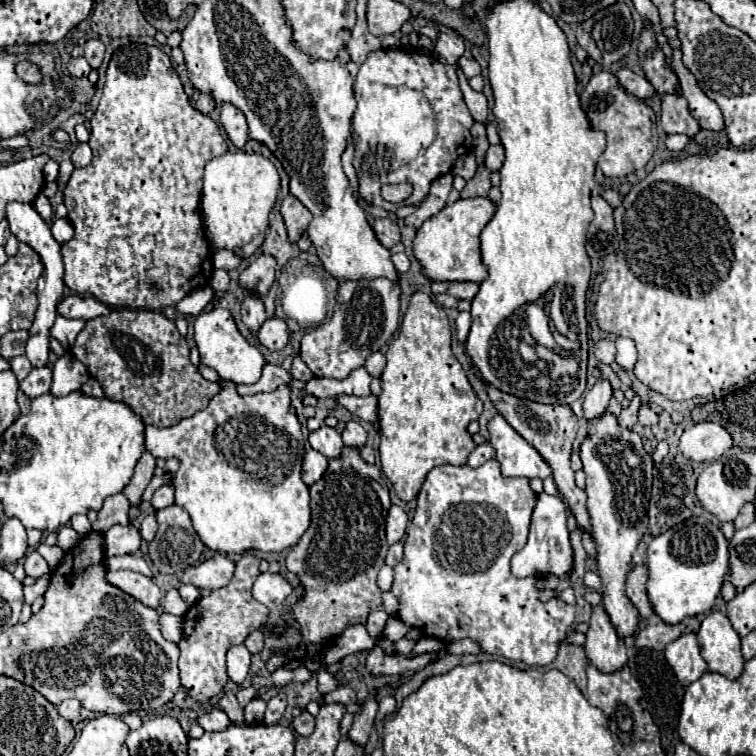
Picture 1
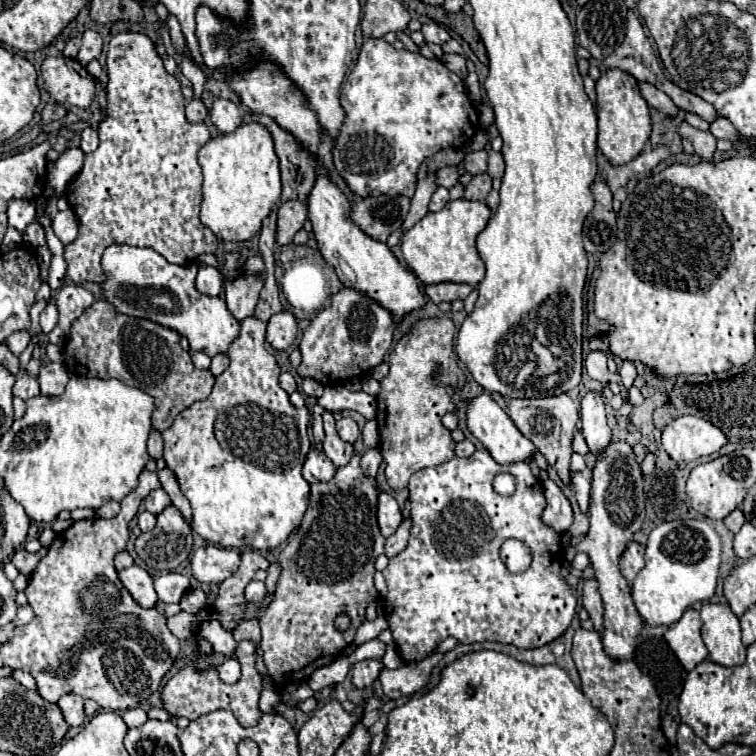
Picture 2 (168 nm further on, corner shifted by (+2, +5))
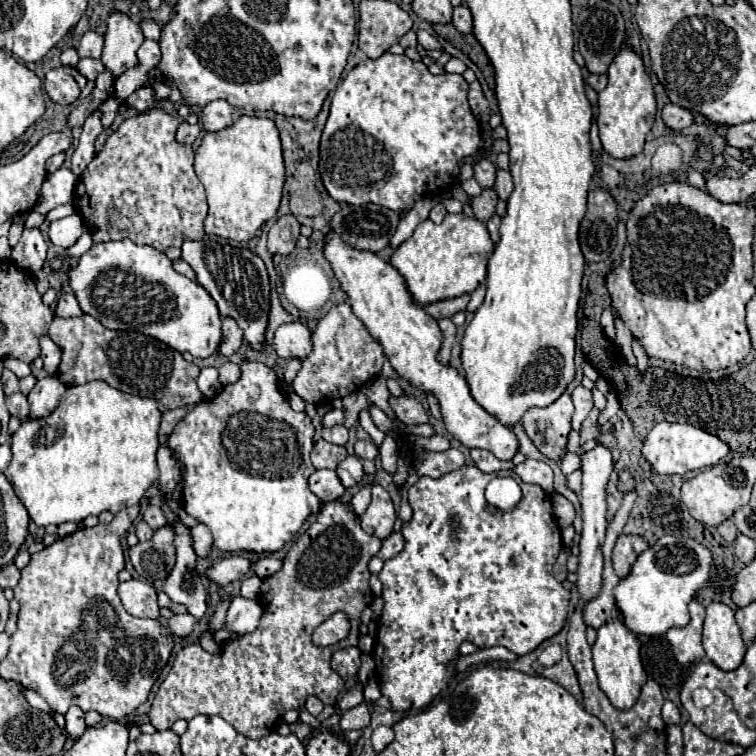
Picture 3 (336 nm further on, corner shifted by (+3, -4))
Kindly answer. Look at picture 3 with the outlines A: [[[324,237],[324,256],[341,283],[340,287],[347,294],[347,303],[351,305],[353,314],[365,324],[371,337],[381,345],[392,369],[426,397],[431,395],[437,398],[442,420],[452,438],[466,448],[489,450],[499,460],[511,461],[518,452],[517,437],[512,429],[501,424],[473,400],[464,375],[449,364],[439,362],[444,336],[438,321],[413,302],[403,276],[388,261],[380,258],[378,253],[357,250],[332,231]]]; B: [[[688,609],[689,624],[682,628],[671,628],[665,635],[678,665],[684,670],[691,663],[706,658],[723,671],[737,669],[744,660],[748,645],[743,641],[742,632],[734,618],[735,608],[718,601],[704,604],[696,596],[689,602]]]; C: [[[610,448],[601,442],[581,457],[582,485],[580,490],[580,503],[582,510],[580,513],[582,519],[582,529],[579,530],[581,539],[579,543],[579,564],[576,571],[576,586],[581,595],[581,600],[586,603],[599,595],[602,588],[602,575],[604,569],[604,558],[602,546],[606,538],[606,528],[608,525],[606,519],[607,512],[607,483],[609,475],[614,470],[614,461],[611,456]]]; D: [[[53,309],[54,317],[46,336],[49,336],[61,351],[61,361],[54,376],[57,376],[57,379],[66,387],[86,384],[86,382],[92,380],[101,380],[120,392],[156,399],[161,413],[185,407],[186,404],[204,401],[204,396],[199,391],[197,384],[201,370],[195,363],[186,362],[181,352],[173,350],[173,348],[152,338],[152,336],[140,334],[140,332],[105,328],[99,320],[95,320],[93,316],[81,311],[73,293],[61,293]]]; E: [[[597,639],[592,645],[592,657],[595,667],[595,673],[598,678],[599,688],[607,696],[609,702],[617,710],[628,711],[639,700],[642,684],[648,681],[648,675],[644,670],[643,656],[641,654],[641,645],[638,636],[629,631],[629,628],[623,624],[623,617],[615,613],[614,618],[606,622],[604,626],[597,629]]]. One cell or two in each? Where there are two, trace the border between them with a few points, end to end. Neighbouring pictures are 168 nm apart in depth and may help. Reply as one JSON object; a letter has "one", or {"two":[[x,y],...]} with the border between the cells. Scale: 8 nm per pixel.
{"A":"one","B":{"two":[[706,604],[701,630],[701,644],[705,657]]},"C":"one","D":{"two":[[83,314],[68,317],[54,315]]},"E":"one"}

